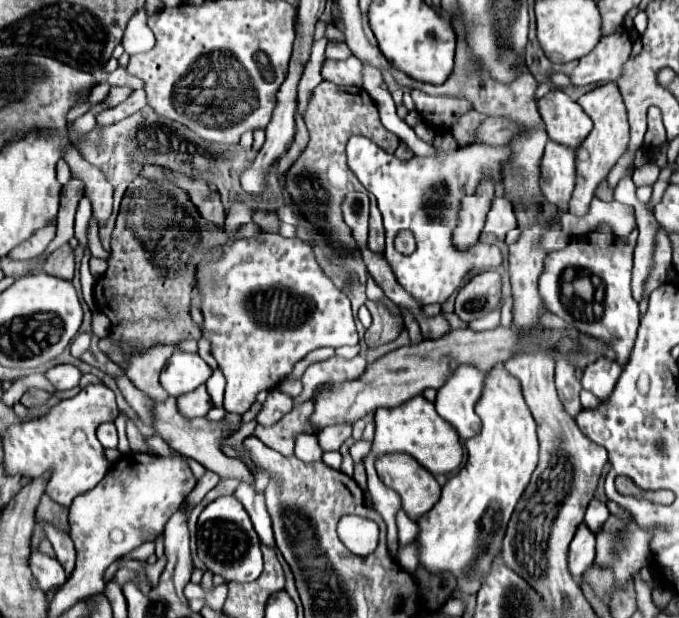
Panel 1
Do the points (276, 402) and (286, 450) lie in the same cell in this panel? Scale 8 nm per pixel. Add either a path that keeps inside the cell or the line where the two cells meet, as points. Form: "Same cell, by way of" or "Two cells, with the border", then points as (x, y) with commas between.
Two cells, with the border (258, 425), (266, 427), (274, 426), (277, 422), (279, 422), (279, 420), (282, 420), (289, 412), (291, 412), (294, 406)

